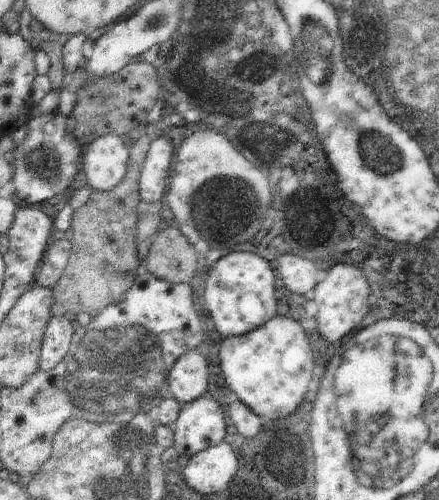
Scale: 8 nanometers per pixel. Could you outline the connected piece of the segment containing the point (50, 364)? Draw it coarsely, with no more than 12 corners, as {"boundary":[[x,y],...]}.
{"boundary":[[50,318],[42,338],[39,369],[51,370],[68,353],[76,326]]}

